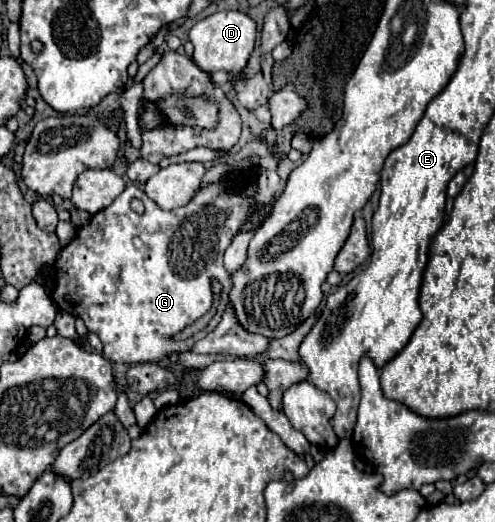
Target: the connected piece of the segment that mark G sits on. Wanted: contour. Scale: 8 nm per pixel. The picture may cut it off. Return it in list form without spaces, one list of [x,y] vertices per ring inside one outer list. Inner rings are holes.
[[[129,183],[127,189],[107,209],[99,211],[89,219],[89,223],[79,227],[71,243],[59,251],[59,257],[55,261],[57,277],[55,289],[51,291],[51,299],[59,307],[59,311],[83,319],[87,329],[103,341],[103,357],[113,363],[135,365],[159,361],[173,351],[187,351],[195,341],[199,341],[219,325],[221,313],[225,311],[231,289],[229,275],[223,267],[225,249],[241,231],[245,219],[253,223],[253,229],[259,229],[269,211],[271,205],[255,203],[253,199],[243,197],[239,191],[231,189],[227,183],[201,185],[201,189],[193,195],[193,199],[187,205],[163,211],[155,201],[151,201],[145,195],[145,191],[141,191],[135,183]],[[133,197],[139,197],[145,205],[145,211],[141,215],[137,215],[129,207]],[[213,277],[219,279],[219,283],[223,283],[223,295],[219,303],[213,303]],[[209,311],[213,311],[213,317],[209,319],[209,325],[203,331],[187,339],[177,339],[177,333],[193,325]]]

